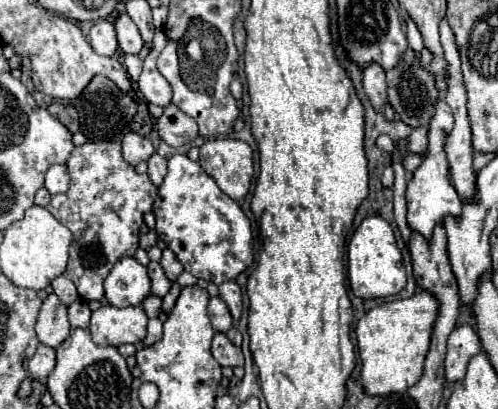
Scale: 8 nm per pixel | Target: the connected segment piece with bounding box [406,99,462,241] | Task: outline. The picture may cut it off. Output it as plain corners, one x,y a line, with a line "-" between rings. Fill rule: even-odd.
444,99
436,101
436,113
430,119
428,125
428,149
424,153
424,161
420,163
420,167
412,173
412,179
408,181
408,189
406,189
406,221
408,227
412,231
418,231
426,241
432,239
432,231
438,223
444,221
444,217
452,215
452,217
460,217
462,213
462,199
458,197
452,181
450,181
450,165
446,159
446,151
444,151
444,143
448,133
452,131
454,125
454,117
450,107
446,105

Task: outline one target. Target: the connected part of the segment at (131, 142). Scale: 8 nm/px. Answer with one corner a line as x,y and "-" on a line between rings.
126,133
122,139
122,155
130,165
138,165
140,161
148,161
154,153
150,139
138,133

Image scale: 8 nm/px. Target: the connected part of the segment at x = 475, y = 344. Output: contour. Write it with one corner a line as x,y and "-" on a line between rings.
468,325
456,327
448,339
448,353
446,353
446,361
444,361
446,381
450,381
450,383
460,381
466,373
466,365
468,365
470,357
478,355
480,351
482,351
482,347
480,347
480,339
478,339
476,331

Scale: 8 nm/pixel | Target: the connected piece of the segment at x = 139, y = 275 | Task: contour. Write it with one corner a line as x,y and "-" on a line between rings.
122,257
104,279
104,295
114,307
140,305
150,295
150,277
146,267
134,257

